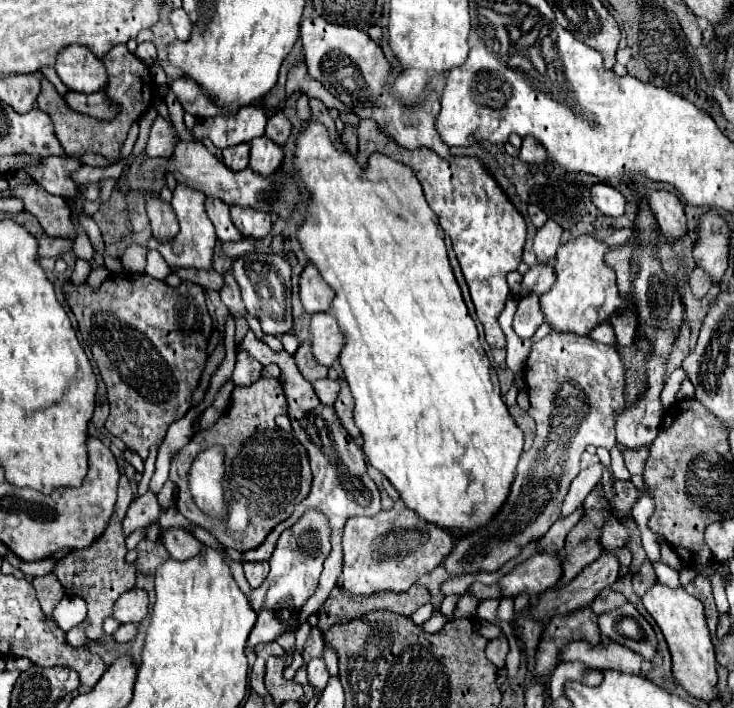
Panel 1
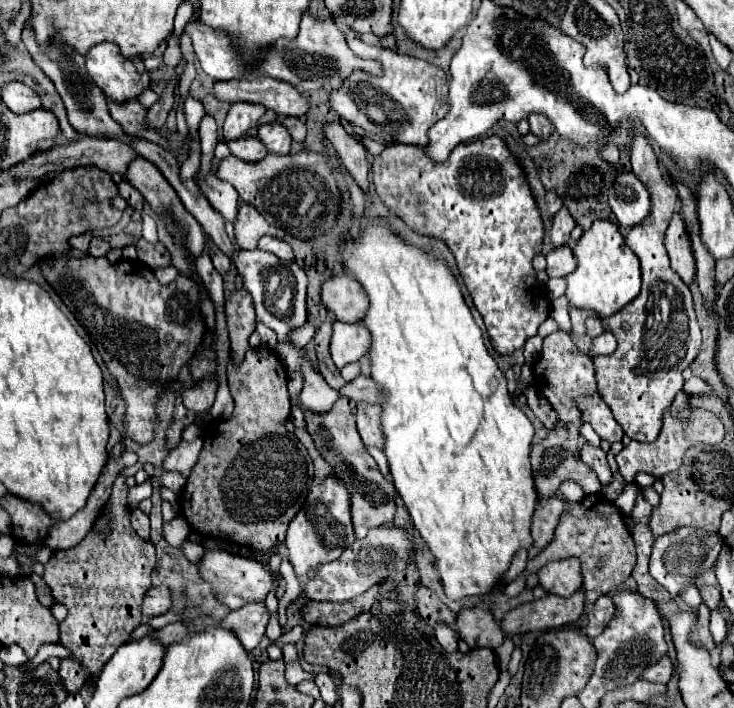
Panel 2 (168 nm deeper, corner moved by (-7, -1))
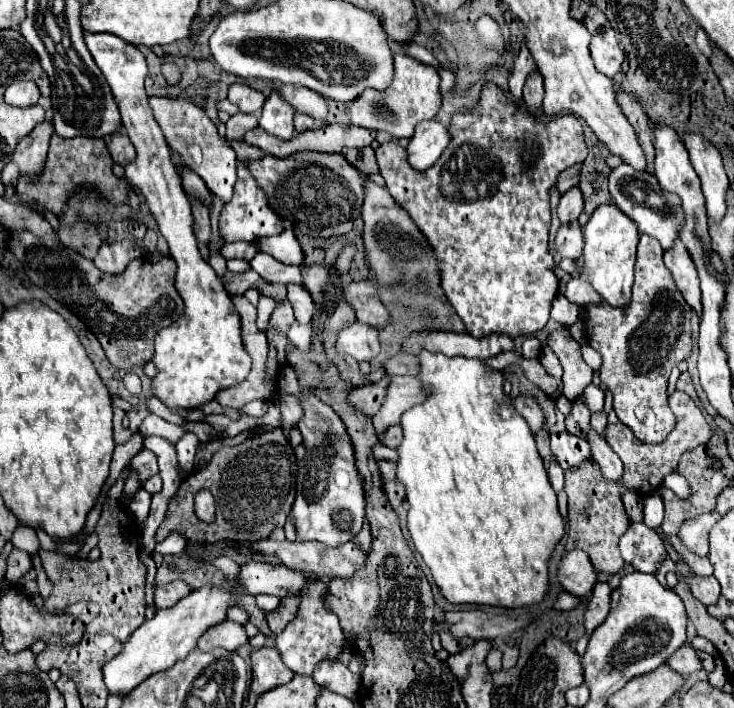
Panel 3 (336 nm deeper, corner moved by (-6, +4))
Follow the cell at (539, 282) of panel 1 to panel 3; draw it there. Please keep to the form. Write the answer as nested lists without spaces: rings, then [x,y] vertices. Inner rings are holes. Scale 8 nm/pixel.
[[[571,221],[567,225],[561,225],[555,237],[555,251],[559,257],[569,257],[569,259],[579,259],[583,249],[583,231],[577,221]]]

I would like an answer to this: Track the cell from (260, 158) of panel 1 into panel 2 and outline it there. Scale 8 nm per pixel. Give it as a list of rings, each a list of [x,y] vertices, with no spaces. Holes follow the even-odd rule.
[[[278,120],[272,122],[272,124],[260,126],[258,138],[264,142],[264,146],[266,146],[270,152],[276,152],[276,154],[288,154],[288,152],[290,152],[292,138],[290,138],[288,130],[286,130]]]

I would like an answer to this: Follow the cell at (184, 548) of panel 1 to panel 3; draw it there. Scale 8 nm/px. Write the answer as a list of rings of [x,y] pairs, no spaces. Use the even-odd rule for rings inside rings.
[[[249,561],[241,565],[241,571],[237,575],[237,585],[247,595],[273,593],[277,597],[285,597],[299,591],[305,583],[307,577],[299,575],[299,571],[291,571],[283,565],[271,565],[263,561]]]

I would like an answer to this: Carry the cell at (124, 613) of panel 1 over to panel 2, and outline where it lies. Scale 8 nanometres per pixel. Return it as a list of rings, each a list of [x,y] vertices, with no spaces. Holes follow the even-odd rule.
[[[160,586],[160,588],[150,588],[144,596],[144,604],[142,604],[142,614],[146,618],[152,616],[160,616],[164,612],[168,612],[172,606],[172,594],[168,586]]]

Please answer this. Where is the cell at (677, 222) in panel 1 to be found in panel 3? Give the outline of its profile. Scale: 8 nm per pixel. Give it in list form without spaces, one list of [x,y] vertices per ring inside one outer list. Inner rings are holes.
[[[679,239],[673,243],[671,249],[667,249],[663,253],[665,265],[667,269],[673,273],[673,279],[679,287],[679,291],[683,293],[685,301],[697,311],[701,313],[701,291],[699,291],[699,277],[695,271],[695,265],[691,261],[691,257],[687,255],[687,249],[683,247],[683,243],[679,243]]]

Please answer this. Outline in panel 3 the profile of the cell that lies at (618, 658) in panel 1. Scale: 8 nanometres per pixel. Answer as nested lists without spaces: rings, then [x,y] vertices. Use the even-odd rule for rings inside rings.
[[[679,647],[671,657],[667,657],[665,663],[681,675],[691,675],[697,669],[701,669],[701,661],[697,659],[697,653],[693,651],[693,647]]]

